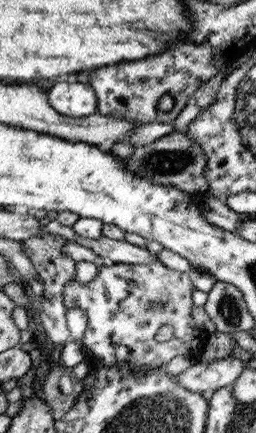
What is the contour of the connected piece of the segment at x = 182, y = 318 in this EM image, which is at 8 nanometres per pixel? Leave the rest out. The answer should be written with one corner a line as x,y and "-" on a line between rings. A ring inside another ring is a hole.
113,263
111,266
99,267
96,275
88,283
79,283
75,278
68,280
62,288
62,301
66,310
80,308
87,317
85,330
79,342
84,346
86,360
97,361
97,367
110,367
120,365
121,362
129,362
128,367
135,366
136,371
145,374
151,367
162,367
173,356
196,356
203,347
206,337
201,329
198,329
191,315
191,290
195,289
187,273
173,271
161,264
122,264
-
163,324
173,327
173,336
167,341
160,343
155,341
155,332

